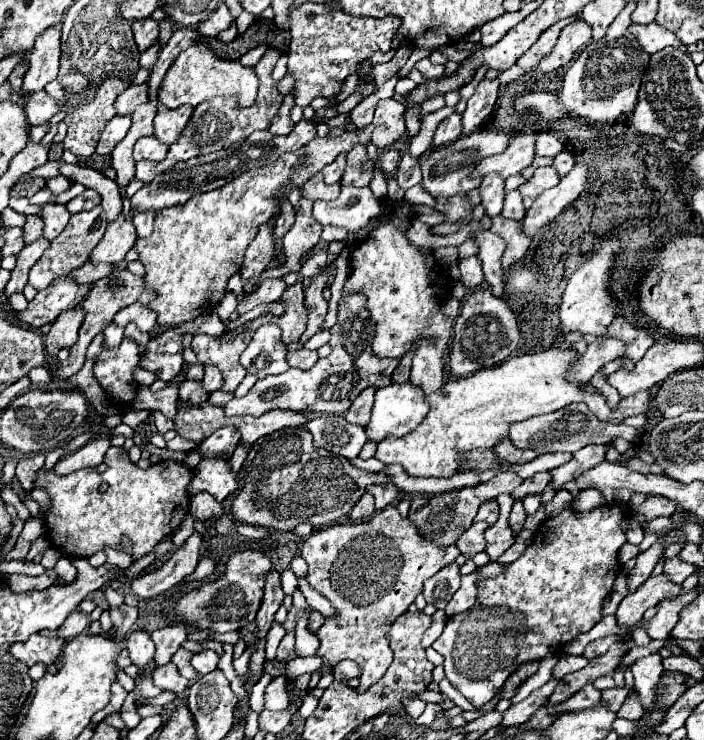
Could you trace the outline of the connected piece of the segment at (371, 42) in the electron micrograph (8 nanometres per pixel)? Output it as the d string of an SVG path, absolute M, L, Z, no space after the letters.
M302 3L290 9L292 41L288 47L288 71L294 73L296 105L306 107L316 97L334 97L340 93L348 75L358 69L358 63L374 51L390 51L392 37L400 27L400 19L388 15L384 19L352 17L326 5Z

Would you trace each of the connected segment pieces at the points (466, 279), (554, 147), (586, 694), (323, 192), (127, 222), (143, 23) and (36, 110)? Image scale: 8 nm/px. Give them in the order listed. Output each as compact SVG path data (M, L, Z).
M478 257L458 259L458 269L460 269L460 281L464 283L464 287L472 289L484 281L484 273L482 273Z
M538 133L536 139L536 155L542 157L554 157L564 149L564 145L550 133Z
M588 685L580 689L576 695L572 695L568 701L562 705L548 705L552 713L562 713L562 711L576 711L576 709L588 709L588 707L598 707L600 703L600 691L594 689L594 685Z
M314 175L310 177L310 181L304 185L304 197L316 201L316 199L336 199L340 195L340 183L334 185L326 185L322 175Z
M120 215L116 221L112 221L100 239L100 243L94 247L90 255L90 263L118 263L124 259L124 255L134 247L136 243L136 229L132 219L126 219Z
M154 19L134 21L132 31L134 31L134 39L136 39L140 53L144 53L150 45L154 45L158 41L158 23Z
M32 91L22 95L22 105L26 109L30 125L44 125L54 113L66 111L66 105L58 105L46 91Z

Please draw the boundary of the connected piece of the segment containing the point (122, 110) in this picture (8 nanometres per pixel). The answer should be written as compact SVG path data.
M132 85L126 91L122 91L122 95L116 99L114 107L118 115L132 115L134 109L144 103L144 99L148 99L148 85Z

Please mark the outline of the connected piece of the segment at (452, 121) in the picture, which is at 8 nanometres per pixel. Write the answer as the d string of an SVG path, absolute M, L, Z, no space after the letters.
M452 113L450 117L446 117L436 133L434 133L434 139L432 139L432 147L444 147L444 145L450 145L452 141L456 141L460 137L460 115L458 113Z

